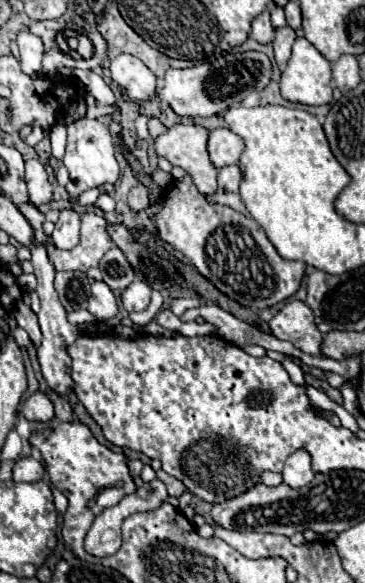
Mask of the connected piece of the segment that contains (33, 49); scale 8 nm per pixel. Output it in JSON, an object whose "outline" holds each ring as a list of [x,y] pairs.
{"outline":[[[27,28],[17,34],[17,46],[21,52],[21,68],[29,76],[43,74],[41,70],[41,56],[43,56],[43,40],[29,32]]]}

